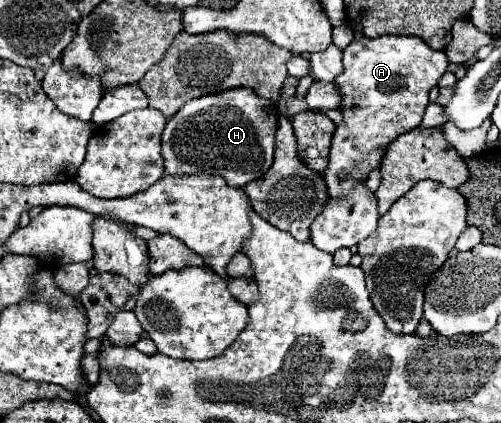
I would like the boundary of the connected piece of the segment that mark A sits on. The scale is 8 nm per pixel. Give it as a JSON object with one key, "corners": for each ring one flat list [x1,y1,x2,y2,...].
{"corners":[[381,35,375,39,355,37,347,45,347,49,343,51,343,71,337,75,337,81,333,81,343,97,339,105,343,121,335,127,329,149,329,165,325,169,325,181,331,197,343,197,349,189,353,189,353,185,365,181,369,173,381,165,381,159,389,143,395,141,405,131,419,127,429,105,429,91,439,83,447,67,449,61,445,53,431,49,419,37,405,35]]}

